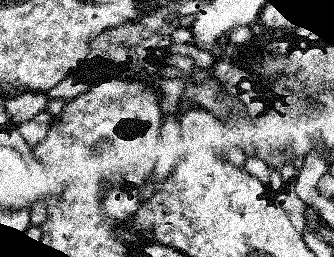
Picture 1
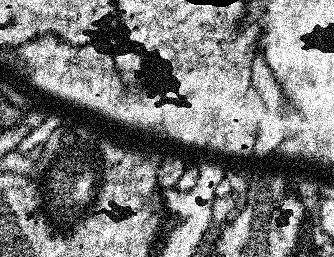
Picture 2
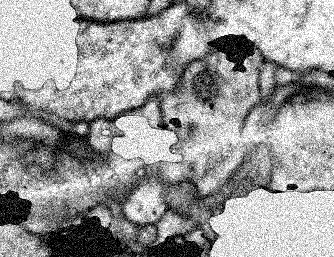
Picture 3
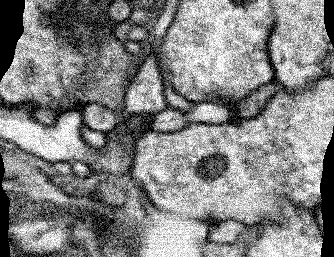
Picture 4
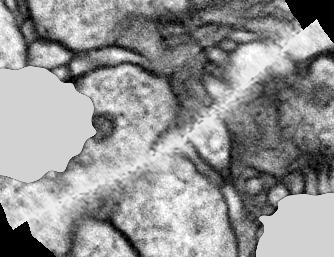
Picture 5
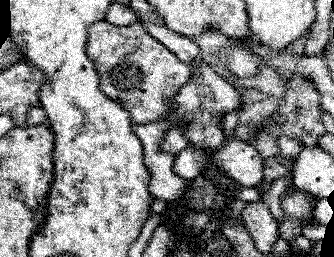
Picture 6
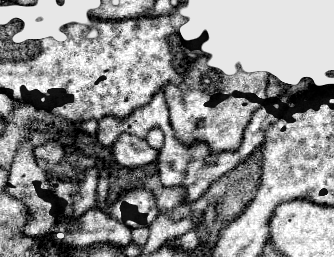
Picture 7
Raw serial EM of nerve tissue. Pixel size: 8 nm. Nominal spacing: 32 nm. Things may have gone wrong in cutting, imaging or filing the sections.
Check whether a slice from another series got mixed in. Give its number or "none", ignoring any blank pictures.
none

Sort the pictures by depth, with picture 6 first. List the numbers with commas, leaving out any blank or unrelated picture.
6, 3, 7, 1, 5, 4, 2

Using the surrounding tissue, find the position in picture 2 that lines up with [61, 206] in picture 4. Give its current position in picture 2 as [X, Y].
[256, 212]

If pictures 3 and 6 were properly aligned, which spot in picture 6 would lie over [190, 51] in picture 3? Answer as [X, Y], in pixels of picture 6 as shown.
[89, 91]

